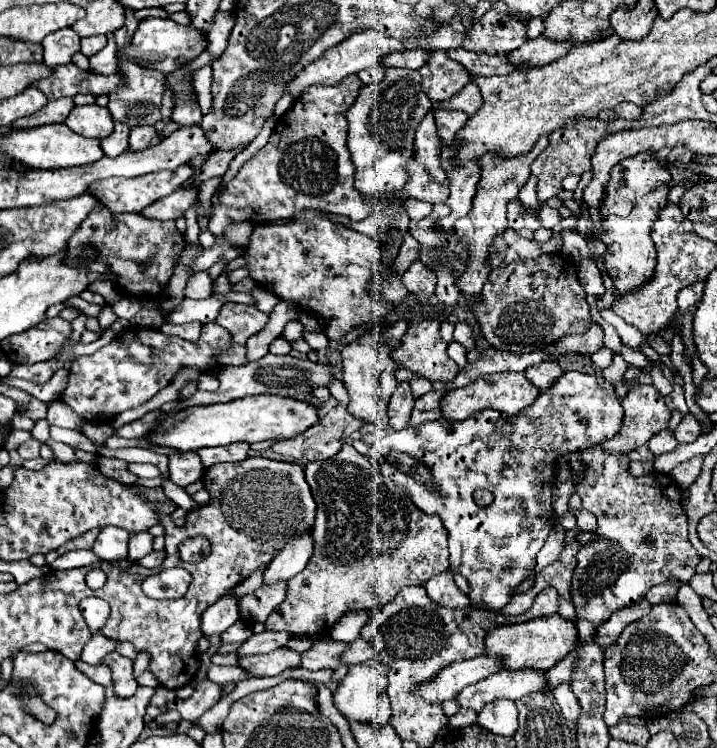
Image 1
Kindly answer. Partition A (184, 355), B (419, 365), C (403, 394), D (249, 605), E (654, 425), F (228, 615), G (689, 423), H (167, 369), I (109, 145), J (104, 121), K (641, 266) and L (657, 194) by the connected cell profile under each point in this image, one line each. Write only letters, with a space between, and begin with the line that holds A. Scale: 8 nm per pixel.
A H
B
C
D
E
F
G
I
J
K L

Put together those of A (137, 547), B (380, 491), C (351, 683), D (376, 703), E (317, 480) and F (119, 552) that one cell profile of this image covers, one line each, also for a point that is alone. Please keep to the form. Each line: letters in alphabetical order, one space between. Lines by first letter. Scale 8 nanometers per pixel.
A
B E
C D
F

